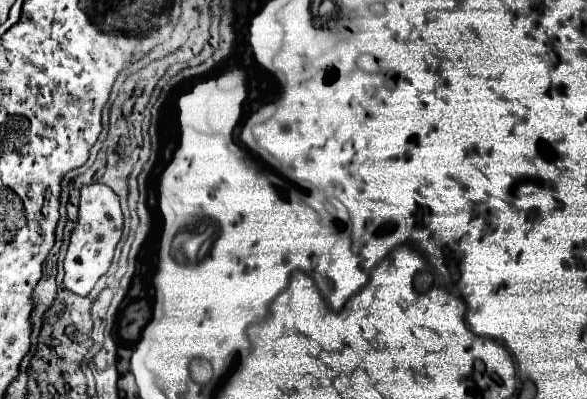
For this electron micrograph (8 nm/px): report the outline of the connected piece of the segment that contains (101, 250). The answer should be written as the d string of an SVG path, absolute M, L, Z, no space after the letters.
M93 183L81 189L81 203L79 203L79 221L73 229L69 251L65 257L65 287L77 295L89 295L93 285L99 281L101 275L107 273L115 247L123 233L123 211L119 205L117 193L103 185Z

